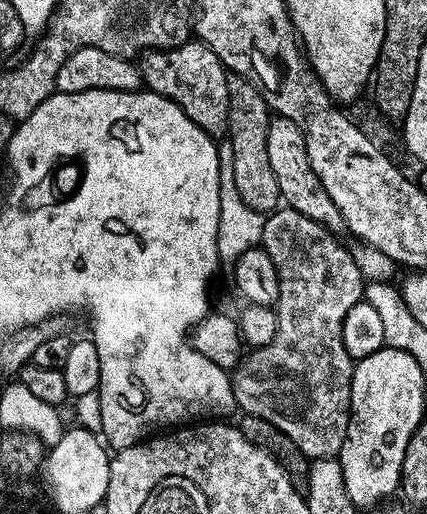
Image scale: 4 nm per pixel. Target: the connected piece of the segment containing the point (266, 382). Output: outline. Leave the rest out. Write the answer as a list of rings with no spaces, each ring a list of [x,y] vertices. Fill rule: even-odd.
[[[278,207],[265,217],[260,248],[271,255],[275,275],[279,275],[275,339],[246,352],[231,373],[237,409],[242,414],[275,423],[279,431],[295,439],[295,447],[299,447],[299,451],[310,459],[336,458],[343,447],[349,422],[351,375],[355,360],[348,353],[341,336],[345,316],[351,307],[363,300],[366,286],[352,252],[348,248],[345,250],[333,237],[336,236],[318,221],[307,219],[307,215],[288,207]]]

